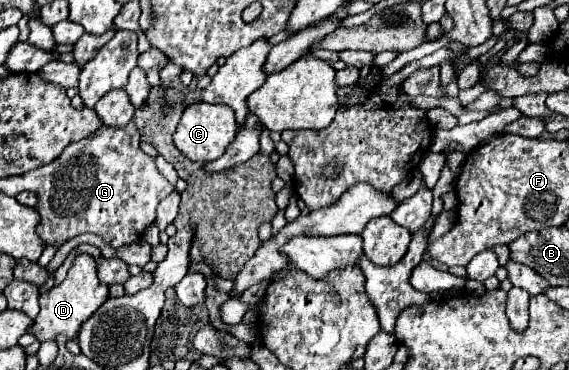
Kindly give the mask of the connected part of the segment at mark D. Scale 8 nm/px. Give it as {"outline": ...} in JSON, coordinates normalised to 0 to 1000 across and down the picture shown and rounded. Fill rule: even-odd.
{"outline":[[[144,686],[120,730],[116,757],[109,768],[91,773],[84,789],[70,800],[70,849],[63,854],[60,881],[49,897],[60,903],[67,924],[81,924],[81,919],[98,924],[105,903],[112,903],[116,919],[134,919],[137,886],[144,886],[144,876],[186,816],[186,805],[190,805],[190,773],[172,762],[169,703],[155,686]]]}

